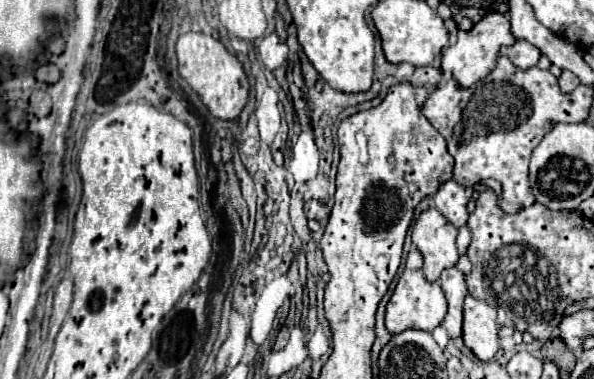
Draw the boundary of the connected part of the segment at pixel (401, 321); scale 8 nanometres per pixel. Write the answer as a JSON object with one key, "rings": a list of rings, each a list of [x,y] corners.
{"rings":[[[411,249],[405,261],[405,269],[401,273],[401,279],[395,287],[395,293],[387,305],[387,313],[385,313],[385,327],[391,333],[403,333],[407,329],[423,329],[423,331],[433,331],[441,321],[443,315],[447,313],[447,299],[445,293],[439,285],[439,281],[427,281],[423,275],[423,255],[419,253],[419,249]]]}

